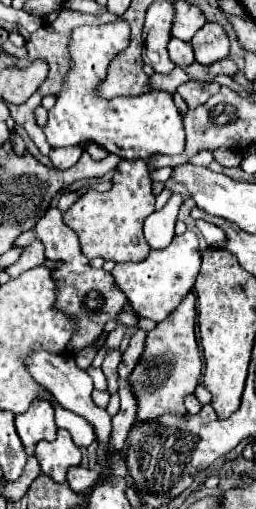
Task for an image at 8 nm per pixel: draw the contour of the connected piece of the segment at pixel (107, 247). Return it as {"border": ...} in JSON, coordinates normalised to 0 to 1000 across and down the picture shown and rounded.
{"border":[[[473,314],[441,342],[441,369],[410,381],[340,373],[309,393],[246,420],[254,444],[270,444],[316,479],[316,495],[340,507],[402,507],[441,515],[543,515],[582,499],[582,479],[559,464],[559,432],[605,413],[605,385],[590,377],[590,350],[559,314]]]}

